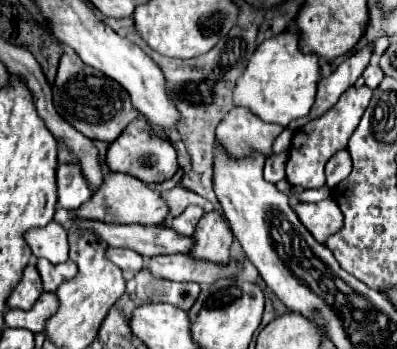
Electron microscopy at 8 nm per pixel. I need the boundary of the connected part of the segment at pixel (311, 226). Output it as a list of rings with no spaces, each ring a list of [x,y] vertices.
[[[324,199],[320,203],[296,203],[294,211],[320,243],[326,243],[328,235],[338,233],[344,225],[344,215],[334,199]]]

